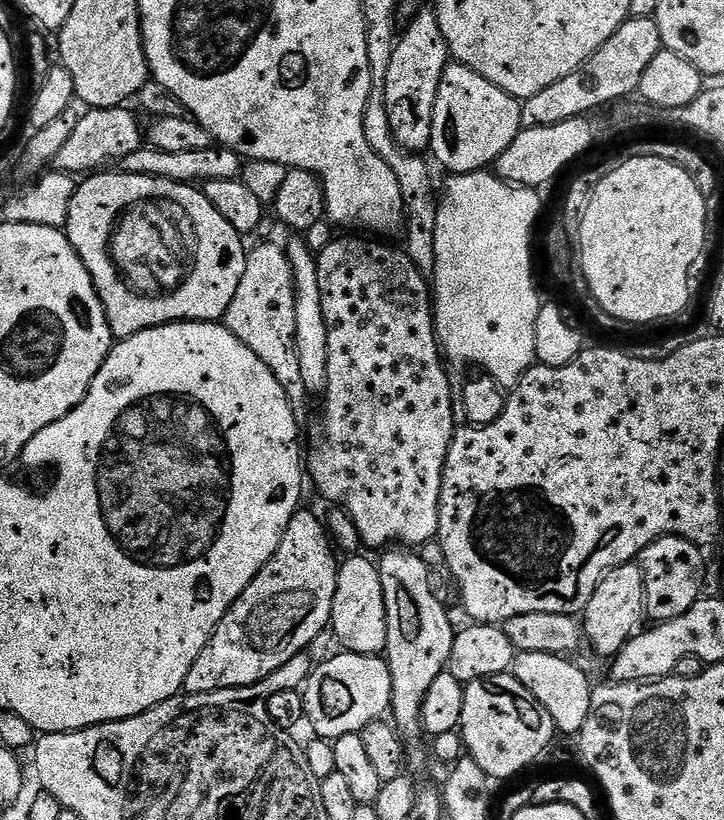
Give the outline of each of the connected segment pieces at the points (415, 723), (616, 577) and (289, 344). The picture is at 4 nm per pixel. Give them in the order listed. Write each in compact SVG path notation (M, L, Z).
M396 546L385 551L381 555L385 556L378 560L388 627L384 652L392 679L390 720L408 742L422 736L422 702L426 702L426 694L434 678L447 669L457 633L457 629L452 628L452 620L443 602L432 589L432 580L428 577L423 558L412 552L415 551Z
M639 563L623 564L611 568L604 574L598 590L590 598L582 613L582 636L600 656L611 658L622 650L622 646L641 627L640 619L645 619L644 583Z
M260 244L248 252L246 274L242 274L242 282L238 282L234 302L230 302L222 323L239 340L246 342L246 346L250 346L270 370L274 370L274 378L282 382L292 409L300 414L303 413L306 393L298 370L298 350L295 349L295 293L287 251L281 245L279 248L276 244Z

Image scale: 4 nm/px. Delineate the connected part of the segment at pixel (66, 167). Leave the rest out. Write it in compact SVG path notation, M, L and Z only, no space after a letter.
M121 106L119 108L88 108L83 113L70 133L70 138L62 142L62 150L58 150L54 157L54 168L58 172L71 172L73 174L92 174L97 170L103 169L111 160L123 162L130 154L134 154L142 147L142 124L140 128L141 117L135 111L131 112L131 107Z

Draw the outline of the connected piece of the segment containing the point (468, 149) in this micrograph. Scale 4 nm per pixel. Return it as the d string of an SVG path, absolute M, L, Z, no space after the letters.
M448 63L434 102L430 152L436 155L437 162L448 174L485 171L495 165L502 150L518 138L522 127L520 105L521 101L516 97L470 70L470 66Z

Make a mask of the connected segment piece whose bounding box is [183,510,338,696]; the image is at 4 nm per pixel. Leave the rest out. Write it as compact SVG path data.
M297 510L294 518L290 518L290 526L286 526L274 558L270 558L250 586L242 590L214 630L202 654L198 654L194 666L190 666L190 674L186 674L183 687L187 695L210 694L214 690L246 690L262 678L272 676L278 666L286 666L286 662L299 652L311 649L311 644L331 625L338 559L332 553L332 540L323 522L314 513L304 511Z

